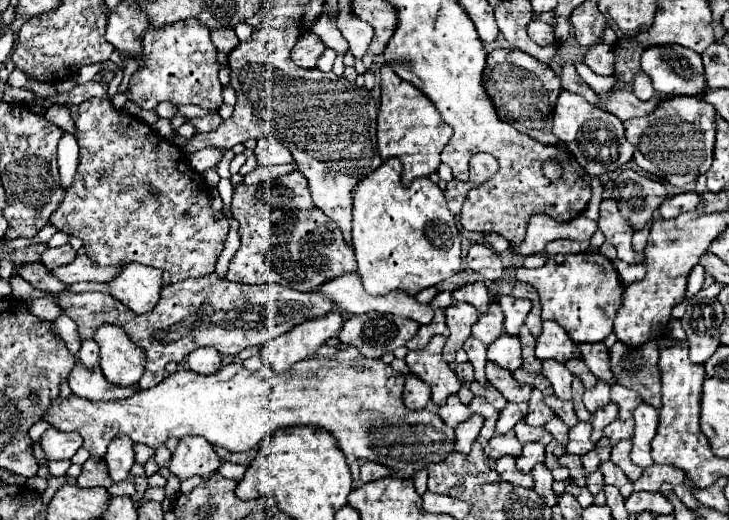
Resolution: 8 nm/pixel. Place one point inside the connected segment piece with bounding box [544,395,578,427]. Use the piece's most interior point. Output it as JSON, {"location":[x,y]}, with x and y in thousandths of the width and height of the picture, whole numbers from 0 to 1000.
{"location":[772,787]}

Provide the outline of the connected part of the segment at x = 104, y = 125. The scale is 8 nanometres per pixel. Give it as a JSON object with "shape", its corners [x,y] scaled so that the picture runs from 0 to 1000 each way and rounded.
{"shape":[[[121,190],[110,198],[104,244],[110,279],[107,333],[102,352],[91,363],[82,398],[69,417],[69,429],[74,429],[80,444],[110,456],[118,490],[134,510],[206,510],[222,521],[228,548],[291,525],[307,475],[313,421],[305,406],[291,402],[288,360],[280,337],[261,321],[250,287],[219,263],[189,225],[156,210],[148,190]]]}

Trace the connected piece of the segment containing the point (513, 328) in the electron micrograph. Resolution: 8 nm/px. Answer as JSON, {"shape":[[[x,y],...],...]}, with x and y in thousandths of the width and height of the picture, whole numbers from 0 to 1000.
{"shape":[[[686,567],[683,583],[691,598],[691,637],[697,644],[711,644],[713,625],[719,621],[724,598],[727,598],[727,575],[708,575],[702,567]]]}

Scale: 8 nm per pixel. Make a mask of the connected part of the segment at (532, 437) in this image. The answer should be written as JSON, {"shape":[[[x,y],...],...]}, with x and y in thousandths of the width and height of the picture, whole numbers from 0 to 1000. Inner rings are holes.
{"shape":[[[711,810],[711,813],[708,813],[708,821],[705,821],[705,829],[708,829],[708,840],[711,840],[711,848],[713,848],[713,852],[738,848],[738,852],[752,856],[752,852],[757,848],[754,829],[749,829],[746,821],[730,821],[730,817],[724,817],[722,810]]]}

